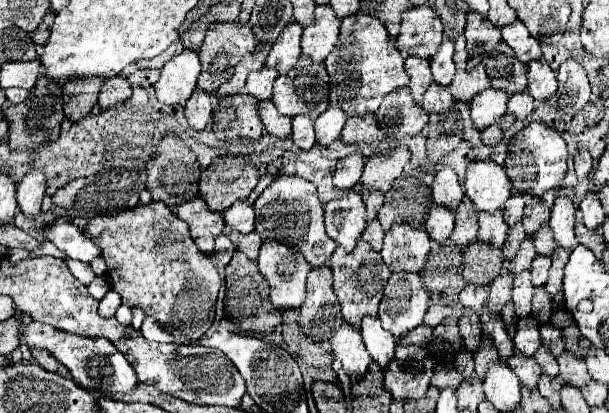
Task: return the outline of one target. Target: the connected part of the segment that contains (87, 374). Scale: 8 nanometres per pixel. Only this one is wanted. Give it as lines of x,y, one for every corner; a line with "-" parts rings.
29,322
21,326
19,342
25,342
31,350
33,348
45,348
51,356
55,356
57,362
69,368
75,384
79,384
85,390
99,392
103,396
109,394
129,394
137,386
137,374
133,372
133,366
125,360
125,356
105,338
85,338
77,334
61,332
49,324
41,322

